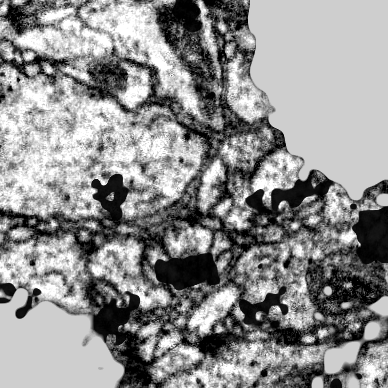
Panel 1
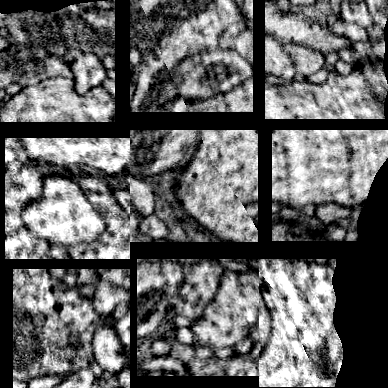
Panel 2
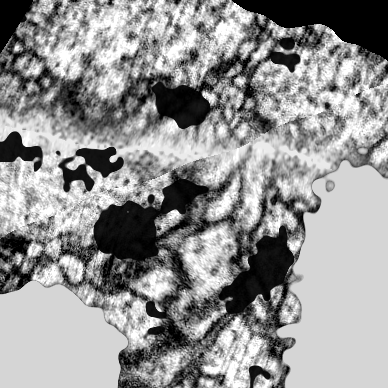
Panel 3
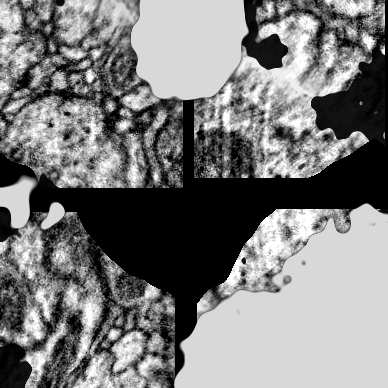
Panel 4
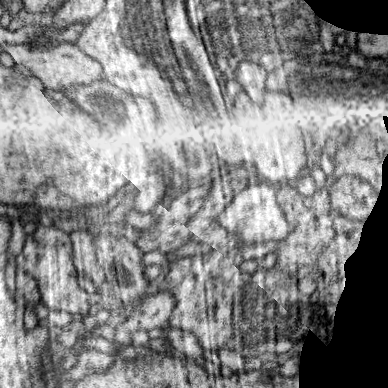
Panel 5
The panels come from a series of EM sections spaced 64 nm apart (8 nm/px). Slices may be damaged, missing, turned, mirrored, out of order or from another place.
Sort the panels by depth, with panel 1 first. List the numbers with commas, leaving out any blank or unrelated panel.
1, 5, 2, 4, 3

